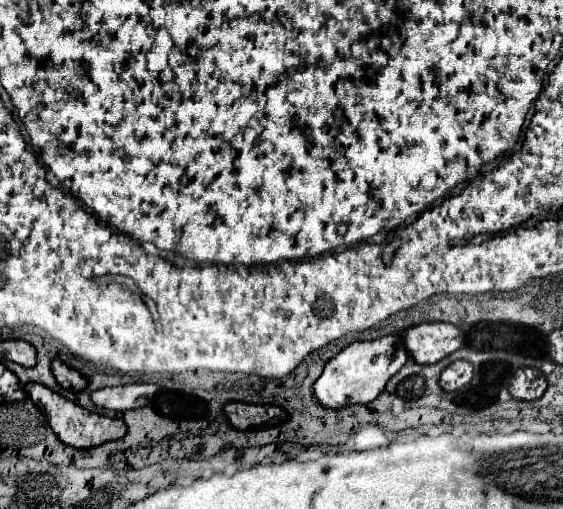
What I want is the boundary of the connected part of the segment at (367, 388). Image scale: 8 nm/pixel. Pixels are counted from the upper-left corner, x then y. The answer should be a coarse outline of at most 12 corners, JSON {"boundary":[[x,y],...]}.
{"boundary":[[400,336],[354,342],[314,384],[326,408],[368,404],[410,360]]}

